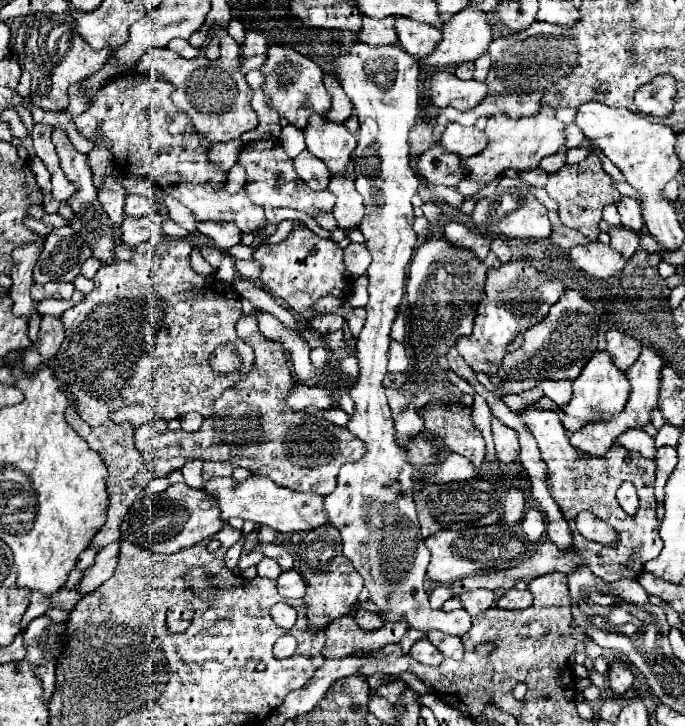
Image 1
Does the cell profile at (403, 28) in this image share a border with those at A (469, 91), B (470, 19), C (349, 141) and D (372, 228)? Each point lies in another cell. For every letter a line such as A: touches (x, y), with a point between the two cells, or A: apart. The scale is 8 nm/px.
A: apart
B: touches (434, 48)
C: apart
D: touches (406, 50)

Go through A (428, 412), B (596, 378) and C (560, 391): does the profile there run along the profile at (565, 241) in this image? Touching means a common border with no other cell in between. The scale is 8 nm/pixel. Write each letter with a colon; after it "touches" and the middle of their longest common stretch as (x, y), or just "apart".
A: apart
B: apart
C: apart

